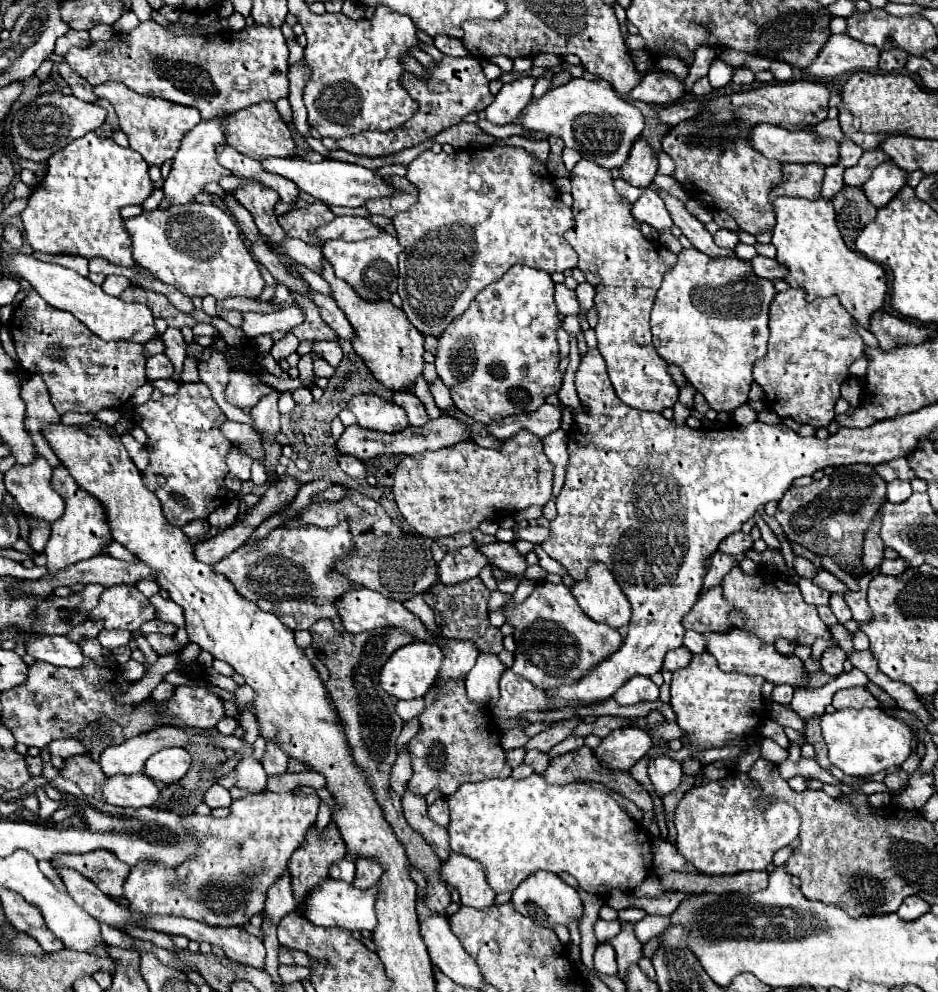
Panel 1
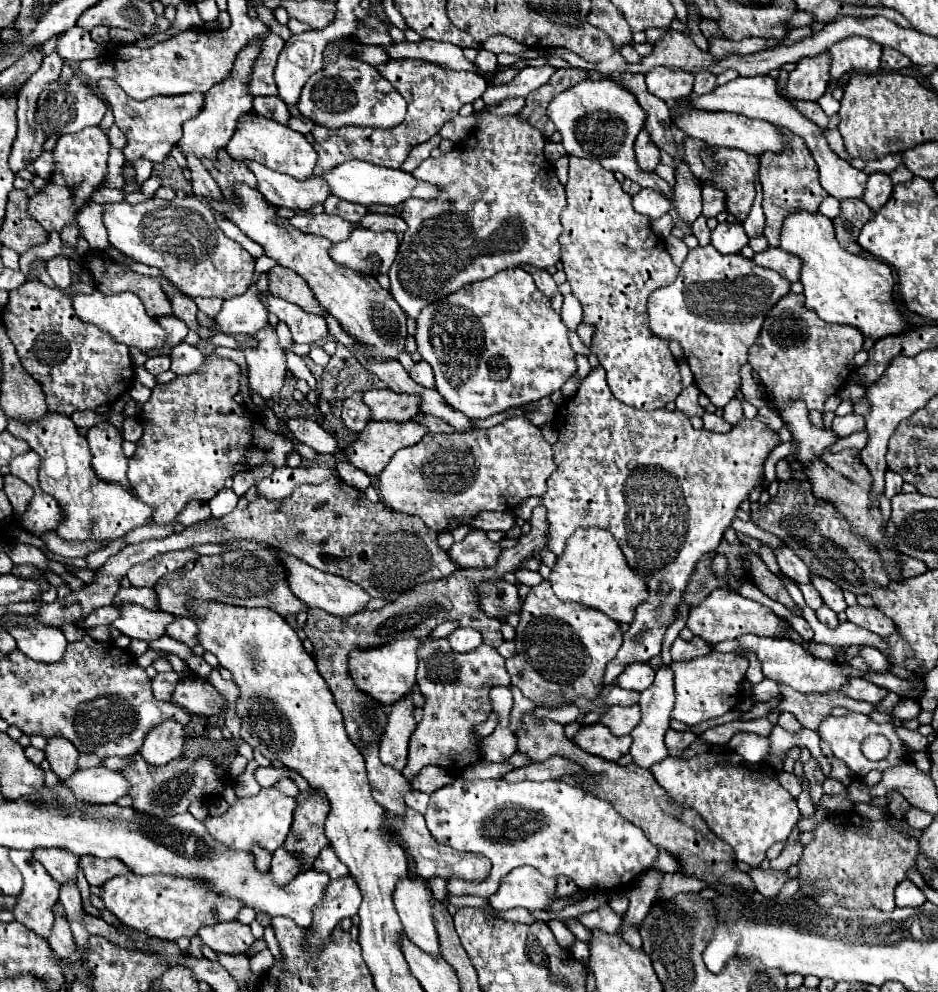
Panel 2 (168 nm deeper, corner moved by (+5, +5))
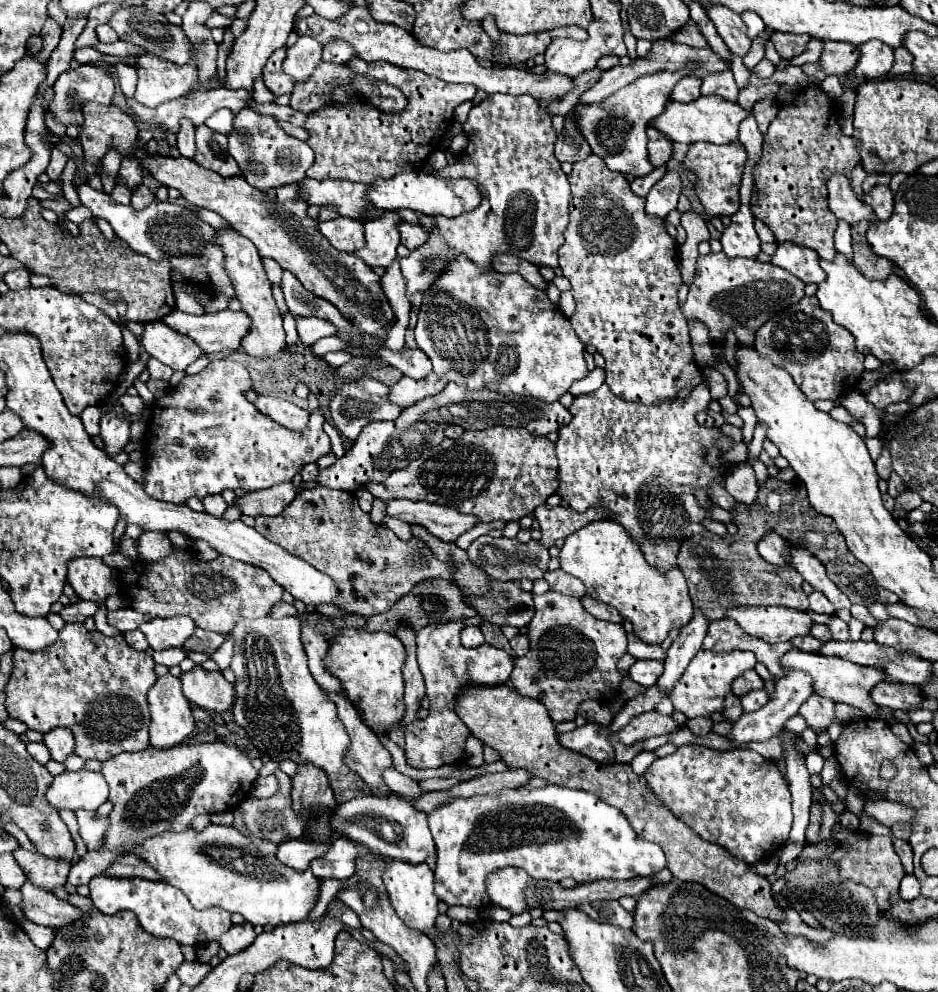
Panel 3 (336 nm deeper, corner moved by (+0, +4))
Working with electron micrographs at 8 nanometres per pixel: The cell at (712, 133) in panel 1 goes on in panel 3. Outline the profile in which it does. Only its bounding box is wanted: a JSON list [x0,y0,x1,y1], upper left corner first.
[819,41,859,75]

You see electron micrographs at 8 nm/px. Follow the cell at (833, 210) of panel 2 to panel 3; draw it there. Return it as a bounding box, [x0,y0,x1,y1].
[835,221,853,261]

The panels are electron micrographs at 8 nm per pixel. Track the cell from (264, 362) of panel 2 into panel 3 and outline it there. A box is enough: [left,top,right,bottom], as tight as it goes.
[215,227,285,359]

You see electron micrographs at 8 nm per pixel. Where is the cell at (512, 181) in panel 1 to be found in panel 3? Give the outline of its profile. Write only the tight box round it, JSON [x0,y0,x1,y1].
[399,95,569,295]

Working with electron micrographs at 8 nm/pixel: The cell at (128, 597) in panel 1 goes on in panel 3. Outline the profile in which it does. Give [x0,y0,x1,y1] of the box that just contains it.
[139,617,195,651]

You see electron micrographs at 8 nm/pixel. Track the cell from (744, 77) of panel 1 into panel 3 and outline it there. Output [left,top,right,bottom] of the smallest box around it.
[771,33,811,59]

